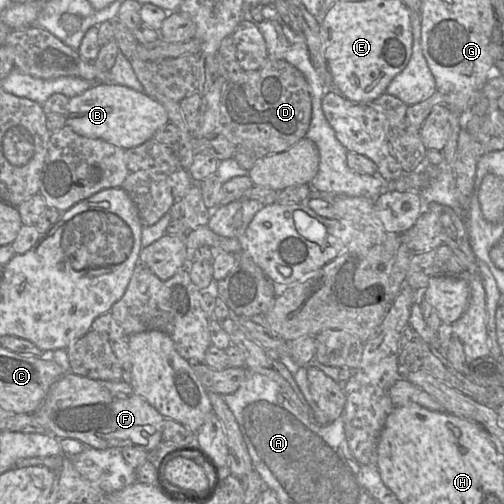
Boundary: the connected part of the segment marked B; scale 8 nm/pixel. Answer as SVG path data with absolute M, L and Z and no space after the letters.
M104 82L97 83L82 94L70 98L67 125L77 134L104 140L124 150L139 146L169 122L163 105L147 95L127 86Z

